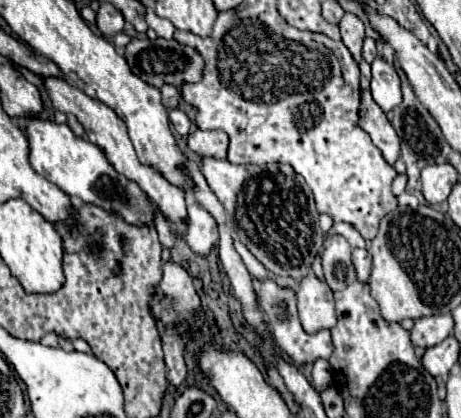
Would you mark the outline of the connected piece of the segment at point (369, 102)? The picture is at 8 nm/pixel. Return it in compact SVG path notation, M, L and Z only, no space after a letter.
M362 92L362 120L366 120L366 132L370 134L374 146L380 148L384 160L394 166L394 162L400 156L400 140L398 134L394 132L392 124L388 122L386 114L382 112L382 108L378 108L378 104L372 100L370 92Z

